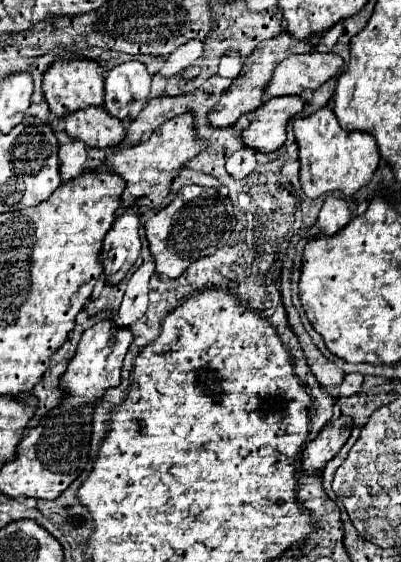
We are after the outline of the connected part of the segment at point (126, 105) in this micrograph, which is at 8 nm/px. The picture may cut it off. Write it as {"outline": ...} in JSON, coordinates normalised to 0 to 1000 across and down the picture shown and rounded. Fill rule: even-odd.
{"outline":[[[317,109],[262,133],[262,194],[292,212],[337,212],[372,176],[377,137],[352,109]]]}

